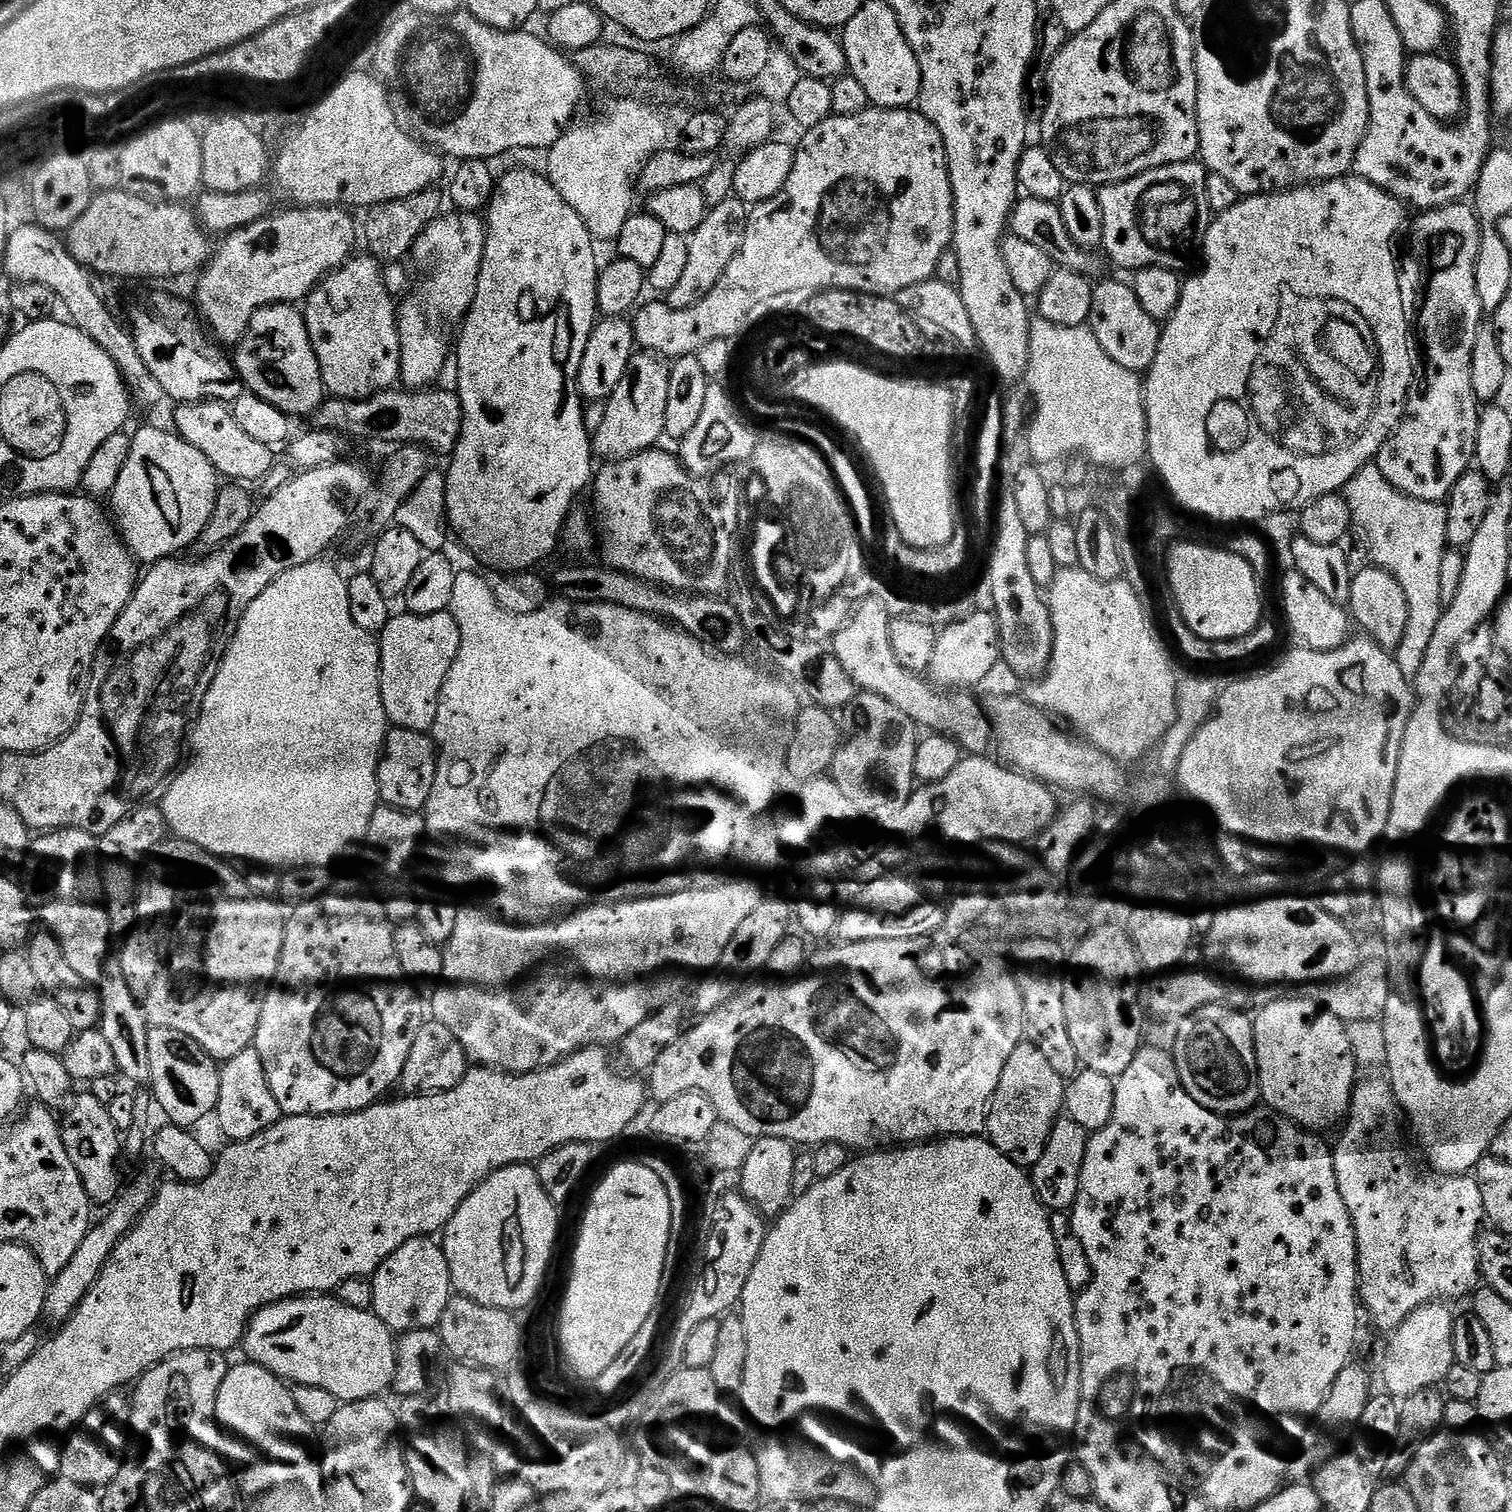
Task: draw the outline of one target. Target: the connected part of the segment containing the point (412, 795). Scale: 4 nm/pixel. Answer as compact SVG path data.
M392 728L385 735L384 751L376 765L376 791L379 799L390 808L420 812L428 804L432 791L438 788L438 756L433 737L426 732Z

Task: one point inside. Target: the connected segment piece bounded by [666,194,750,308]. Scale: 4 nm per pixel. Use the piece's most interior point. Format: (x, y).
(715, 244)

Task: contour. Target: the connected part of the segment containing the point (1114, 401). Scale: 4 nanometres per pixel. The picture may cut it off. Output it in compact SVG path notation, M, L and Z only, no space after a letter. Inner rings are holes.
M1033 319L1030 326L1030 362L1026 385L1036 399L1036 417L1031 417L1026 428L1028 452L1036 460L1063 461L1076 453L1090 460L1098 469L1116 468L1123 470L1135 457L1140 456L1142 447L1148 447L1148 419L1144 409L1144 390L1139 375L1126 366L1118 366L1094 338L1092 329L1054 326L1054 322Z

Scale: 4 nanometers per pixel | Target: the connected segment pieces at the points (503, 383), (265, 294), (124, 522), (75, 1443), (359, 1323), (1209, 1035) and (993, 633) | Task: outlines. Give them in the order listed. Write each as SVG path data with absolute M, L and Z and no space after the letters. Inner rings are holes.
M516 168L513 172L499 177L492 203L486 209L484 257L478 274L476 297L472 299L472 307L462 321L458 339L454 344L454 368L456 364L456 376L460 379L458 395L462 402L464 422L460 441L450 457L452 465L446 468L446 510L451 531L455 535L456 532L460 535L461 542L482 563L497 568L497 573L500 574L535 569L540 566L536 564L542 563L555 548L558 548L564 524L568 521L568 513L573 511L575 505L572 503L587 484L589 487L594 476L592 437L584 425L586 404L580 394L578 374L582 366L582 354L586 354L586 342L590 342L592 328L598 323L596 283L600 277L600 268L598 263L596 264L596 247L597 241L582 222L582 218L578 218L574 206L570 206L570 202L566 202L566 198L562 198L562 194L554 190L543 171L531 172L528 168Z
M292 206L289 207L289 212L280 212L269 214L263 220L254 222L250 226L240 228L236 232L227 233L223 237L224 240L220 244L220 249L211 253L210 259L206 267L199 273L200 285L196 288L196 296L194 295L195 303L198 305L198 311L202 317L203 323L210 329L211 335L215 337L221 345L235 346L244 339L244 335L248 332L250 322L254 318L254 314L260 308L265 308L271 304L290 304L295 305L297 302L307 301L307 298L313 290L315 290L331 272L337 272L339 268L348 260L352 259L354 249L352 247L356 244L356 236L358 240L358 224L352 221L353 213L345 210L340 206Z
M148 428L133 440L131 437L110 503L124 544L141 565L157 564L195 545L214 510L216 480L218 473L206 454L194 450L194 446L175 431Z
M113 1394L99 1406L91 1408L84 1421L78 1425L79 1430L73 1431L63 1441L60 1449L59 1475L65 1480L85 1486L111 1484L126 1459L124 1451L128 1448L128 1440L130 1441L129 1433L126 1431L129 1411L130 1400L124 1394Z
M313 1294L310 1296L294 1296L291 1300L279 1300L277 1304L271 1304L265 1308L260 1308L254 1315L252 1321L248 1324L248 1331L244 1333L242 1341L242 1349L249 1361L258 1366L262 1366L266 1370L270 1370L281 1380L287 1382L289 1385L302 1387L317 1387L318 1390L326 1390L329 1394L334 1394L339 1402L345 1404L353 1404L359 1400L375 1400L383 1397L392 1387L394 1378L396 1377L396 1345L398 1343L397 1337L394 1335L392 1329L388 1328L382 1322L382 1318L378 1318L373 1311L354 1310L354 1306L346 1306L340 1299L332 1294Z
M1219 1004L1184 1017L1177 1028L1180 1029L1174 1033L1177 1042L1174 1059L1190 1098L1203 1108L1221 1114L1243 1114L1255 1109L1261 1095L1252 1020L1243 1012Z
M977 610L961 620L947 625L937 635L934 646L934 658L930 658L927 671L931 679L940 686L972 686L976 676L984 676L1001 663L1000 631L996 625L996 617L991 611Z

